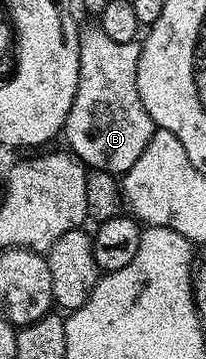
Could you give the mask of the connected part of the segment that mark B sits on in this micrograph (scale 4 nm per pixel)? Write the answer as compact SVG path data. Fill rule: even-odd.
M115 78L115 82L95 82L99 90L95 90L95 102L103 102L103 110L73 110L69 108L69 116L65 127L66 144L71 153L81 159L92 171L100 170L112 176L122 176L137 164L137 156L145 152L145 144L155 135L155 121L145 112L145 104L141 104L141 96L137 92L137 82L123 82L123 78Z

